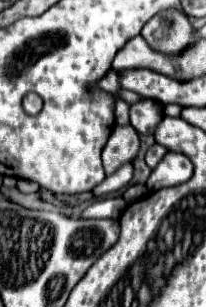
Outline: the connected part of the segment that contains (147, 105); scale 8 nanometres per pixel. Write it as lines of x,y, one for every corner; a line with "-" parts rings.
138,100
136,104
130,106
130,124
140,132
140,134
154,134
158,124
162,122
164,112
162,104
156,100

